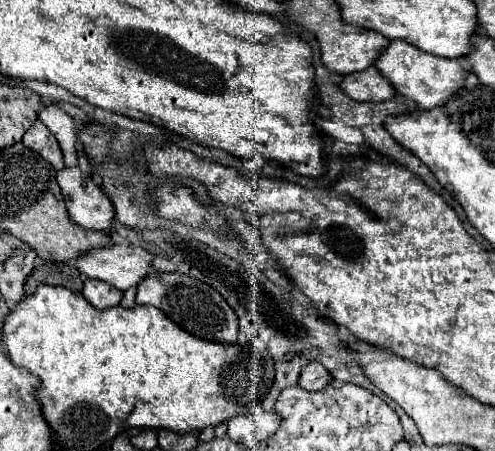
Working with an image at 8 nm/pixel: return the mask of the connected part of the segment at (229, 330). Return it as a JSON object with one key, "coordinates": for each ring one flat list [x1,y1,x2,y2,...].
{"coordinates":[[152,269,136,287,136,303,138,305,154,305,160,311,164,311,174,323,178,323,188,333,210,339,210,341,224,341,224,343,236,343,238,337,238,319,236,313,230,309,230,305,224,301,224,297,212,289,210,285,188,277,184,273,160,273]]}

